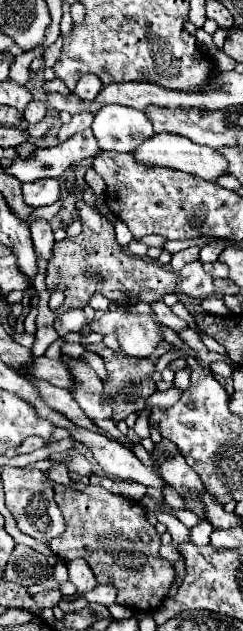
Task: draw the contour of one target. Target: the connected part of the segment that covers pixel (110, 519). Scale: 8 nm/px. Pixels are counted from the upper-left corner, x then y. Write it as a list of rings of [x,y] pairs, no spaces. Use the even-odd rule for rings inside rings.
[[[55,485],[55,501],[65,517],[65,531],[51,541],[51,551],[55,555],[59,555],[63,561],[73,561],[73,559],[85,559],[97,579],[97,583],[101,583],[101,579],[105,579],[107,583],[117,587],[117,603],[131,607],[135,611],[155,611],[157,607],[161,607],[163,597],[167,593],[167,589],[173,583],[173,565],[167,563],[161,555],[159,555],[159,533],[155,531],[155,527],[147,521],[147,513],[141,507],[139,501],[131,501],[119,495],[109,493],[103,487],[93,487],[93,485]],[[139,531],[145,531],[151,535],[151,543],[141,543],[139,539]]]

